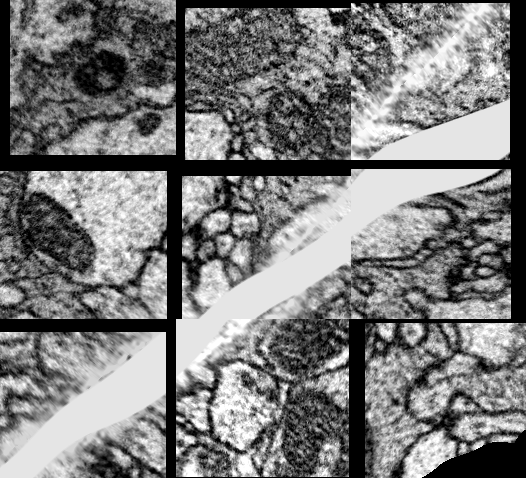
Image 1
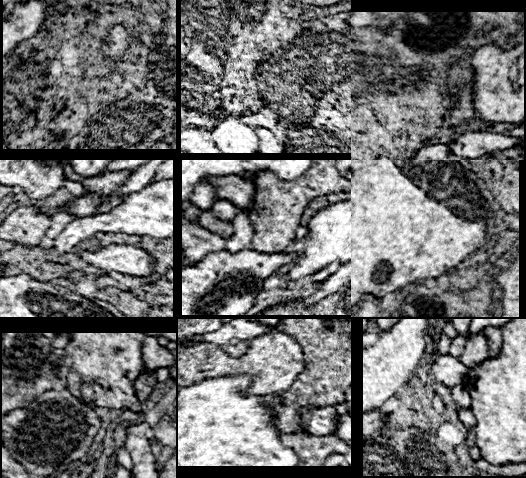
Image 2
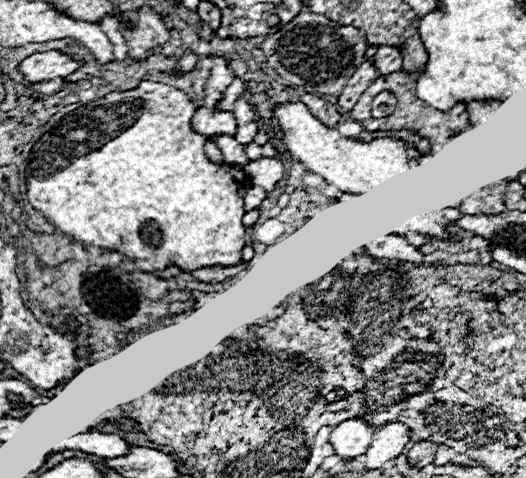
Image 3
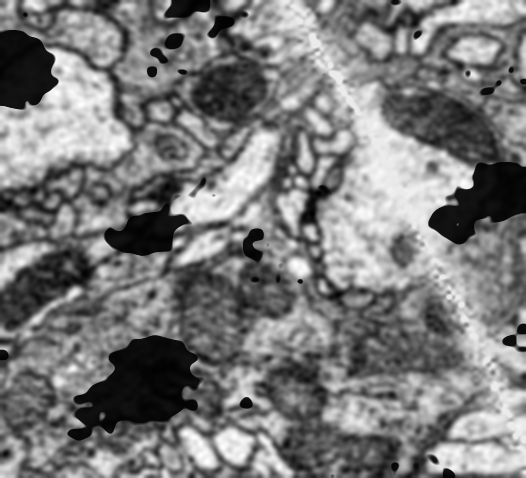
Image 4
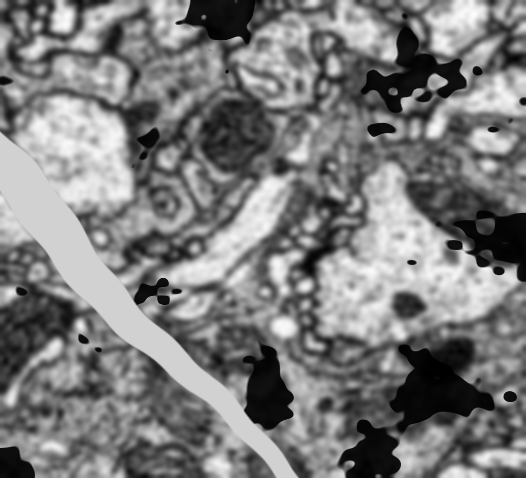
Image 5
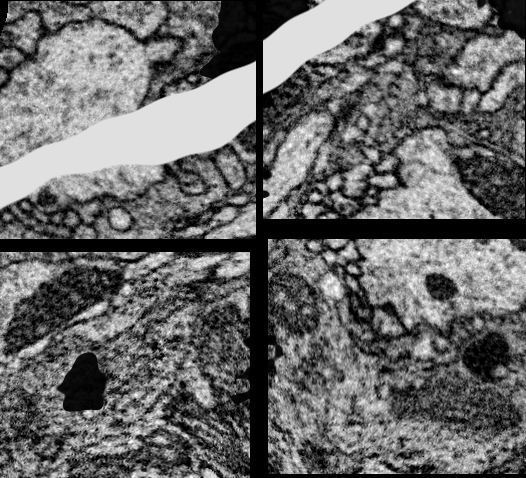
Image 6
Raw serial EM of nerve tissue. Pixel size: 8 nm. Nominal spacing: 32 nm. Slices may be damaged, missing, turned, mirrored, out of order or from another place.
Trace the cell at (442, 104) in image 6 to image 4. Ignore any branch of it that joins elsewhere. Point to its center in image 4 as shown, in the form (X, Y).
(380, 44)

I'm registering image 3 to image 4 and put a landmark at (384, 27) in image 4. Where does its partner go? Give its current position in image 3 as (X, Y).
(134, 34)

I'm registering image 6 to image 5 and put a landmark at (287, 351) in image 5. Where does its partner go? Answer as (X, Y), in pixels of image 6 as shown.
(332, 311)

